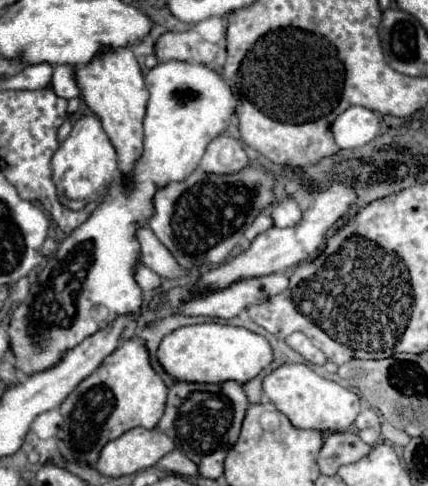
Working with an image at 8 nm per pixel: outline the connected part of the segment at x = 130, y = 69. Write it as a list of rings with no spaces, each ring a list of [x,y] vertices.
[[[128,47],[102,49],[86,67],[76,67],[74,77],[86,105],[102,121],[102,127],[118,153],[118,169],[122,173],[130,171],[142,155],[142,119],[148,103],[148,89],[136,57]]]

